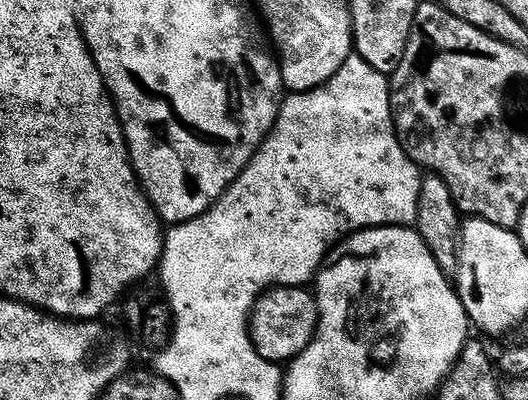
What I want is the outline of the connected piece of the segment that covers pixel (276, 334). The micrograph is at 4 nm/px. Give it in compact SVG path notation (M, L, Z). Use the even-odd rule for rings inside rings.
M275 287L257 300L249 324L249 333L258 353L268 363L288 364L311 345L317 332L317 301L312 290L305 287Z

